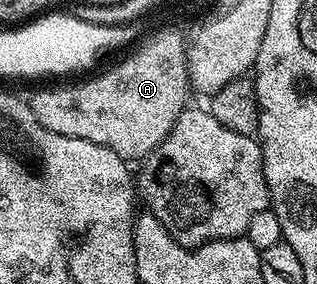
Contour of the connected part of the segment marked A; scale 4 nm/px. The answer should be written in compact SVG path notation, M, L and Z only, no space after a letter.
M165 33L163 36L155 37L155 40L147 43L142 42L138 47L136 53L128 55L124 61L116 63L112 69L107 69L104 73L99 73L96 77L91 77L88 81L79 81L76 85L59 85L56 89L39 89L32 97L29 97L29 104L31 107L31 117L42 129L53 131L57 135L69 135L73 139L89 139L89 143L97 143L101 147L109 147L109 151L113 151L117 156L122 157L124 161L134 162L134 157L138 159L146 159L150 153L157 148L161 142L169 135L169 131L173 127L173 123L177 123L179 116L183 114L183 110L188 108L189 101L187 96L192 96L193 90L191 87L191 80L187 74L187 45L180 43L179 39L174 34Z

